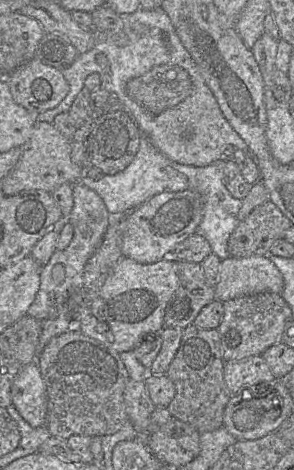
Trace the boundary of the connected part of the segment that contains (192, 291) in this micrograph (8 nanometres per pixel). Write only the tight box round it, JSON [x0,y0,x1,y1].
[164,261,215,330]

